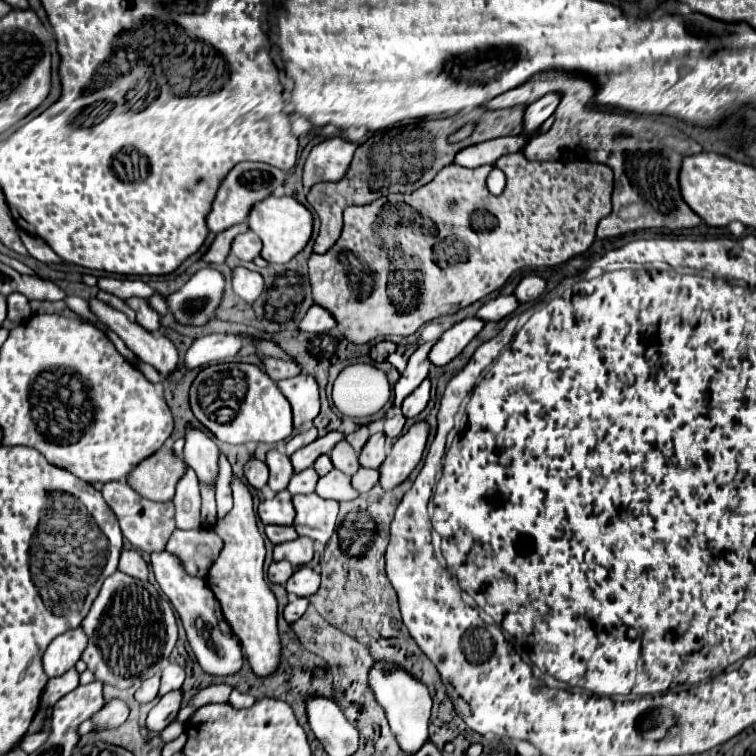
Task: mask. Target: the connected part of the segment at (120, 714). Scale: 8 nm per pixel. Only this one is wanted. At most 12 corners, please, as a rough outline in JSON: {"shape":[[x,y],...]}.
{"shape":[[110,700],[92,720],[96,732],[120,726],[130,710],[122,700]]}

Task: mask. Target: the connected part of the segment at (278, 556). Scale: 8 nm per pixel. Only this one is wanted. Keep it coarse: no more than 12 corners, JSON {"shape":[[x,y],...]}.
{"shape":[[306,536],[274,546],[274,560],[308,564],[314,540]]}

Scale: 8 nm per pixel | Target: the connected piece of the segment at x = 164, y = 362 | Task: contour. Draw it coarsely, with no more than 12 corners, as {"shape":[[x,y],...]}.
{"shape":[[90,300],[90,310],[142,362],[164,378],[178,368],[178,350],[160,332],[148,334],[118,310]]}

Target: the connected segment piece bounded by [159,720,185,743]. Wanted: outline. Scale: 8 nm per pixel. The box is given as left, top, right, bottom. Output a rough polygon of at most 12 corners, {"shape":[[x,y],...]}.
{"shape":[[174,720],[159,733],[167,743],[185,731],[185,724]]}

